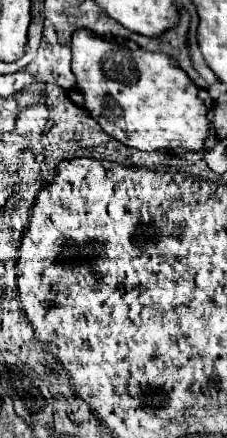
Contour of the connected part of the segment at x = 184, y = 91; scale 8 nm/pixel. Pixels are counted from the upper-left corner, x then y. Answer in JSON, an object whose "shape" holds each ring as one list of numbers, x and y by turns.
{"shape":[[77,30,77,34,73,34,71,52,73,52,71,68,77,78,77,88,85,98,85,108,109,136,137,150,175,150,175,148,183,148,189,152,205,150,205,140,209,140,211,136,211,122,207,120,209,110,205,102,199,98,201,88,187,76,185,70,179,68,179,64,171,56,147,52,131,40,127,42,103,40,101,36,95,36,89,30]]}

